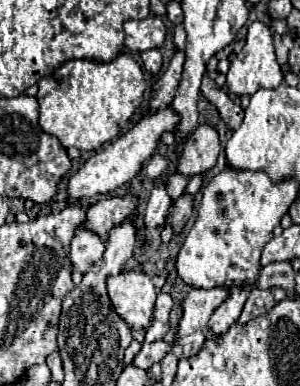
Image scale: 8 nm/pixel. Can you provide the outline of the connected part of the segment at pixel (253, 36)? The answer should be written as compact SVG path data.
M254 21L248 25L248 33L246 33L246 45L242 47L242 51L230 61L230 71L228 71L228 81L226 87L230 93L234 95L254 95L258 89L266 87L278 87L282 83L282 69L276 63L276 55L274 55L274 43L272 43L272 31L266 23L262 21Z

